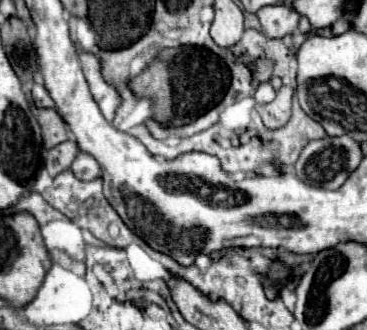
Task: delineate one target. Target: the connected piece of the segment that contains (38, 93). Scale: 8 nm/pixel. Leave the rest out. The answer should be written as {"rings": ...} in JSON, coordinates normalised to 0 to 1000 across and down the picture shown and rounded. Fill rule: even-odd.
{"rings":[[[109,245],[93,252],[93,264],[87,264],[87,300],[93,300],[93,318],[98,318],[98,324],[147,330],[147,306],[142,306],[136,282],[125,276],[125,264],[120,264]]]}

